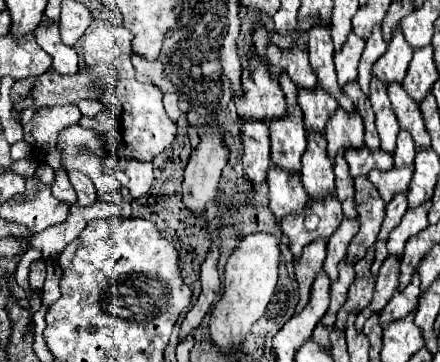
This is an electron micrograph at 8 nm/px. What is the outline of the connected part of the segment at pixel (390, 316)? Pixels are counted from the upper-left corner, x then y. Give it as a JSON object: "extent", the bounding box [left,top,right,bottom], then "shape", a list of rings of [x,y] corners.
{"extent":[380,270,420,326],"shape":[[[416,270],[412,282],[404,290],[396,290],[394,296],[390,298],[390,304],[386,304],[386,308],[380,310],[382,326],[386,326],[390,320],[398,320],[400,316],[408,316],[418,306],[418,296],[420,296],[420,274]]]}

